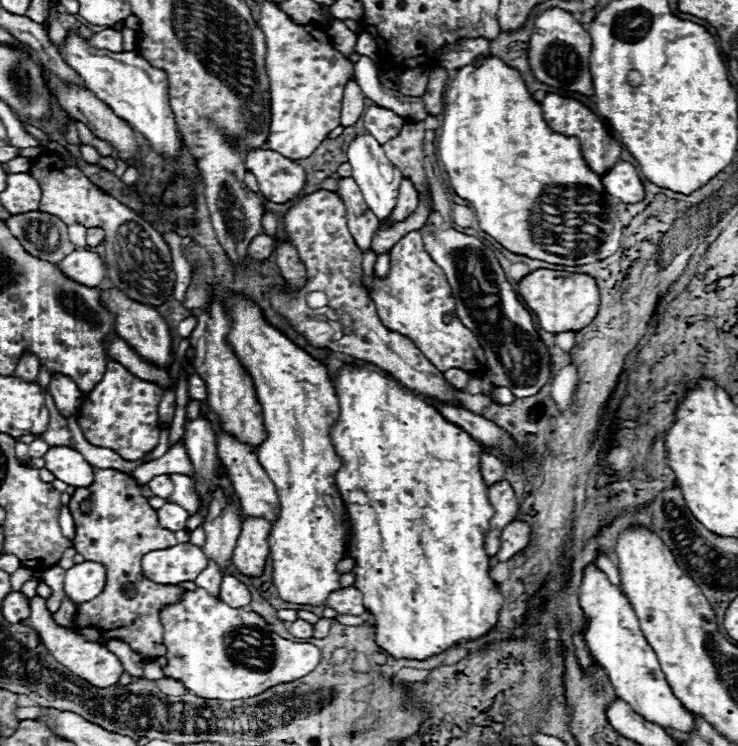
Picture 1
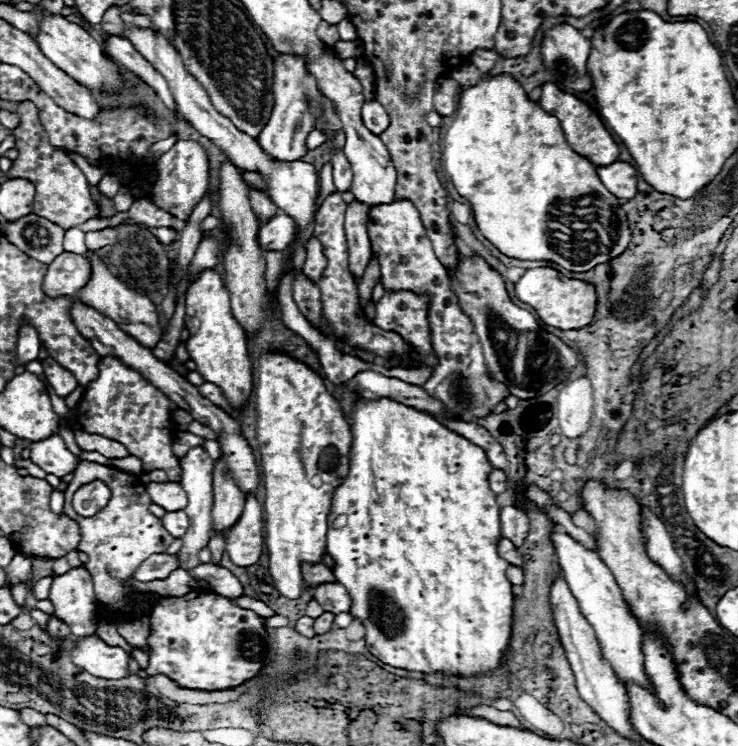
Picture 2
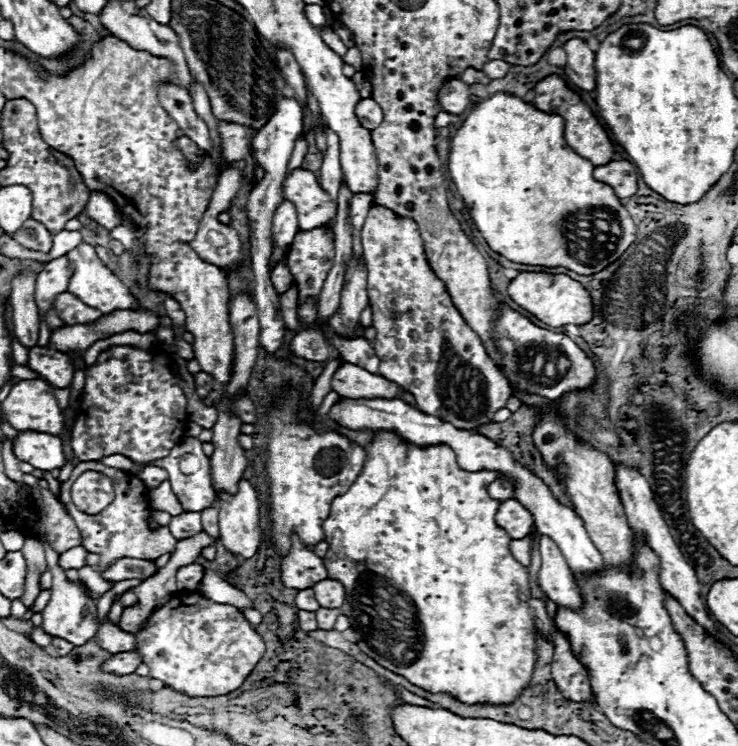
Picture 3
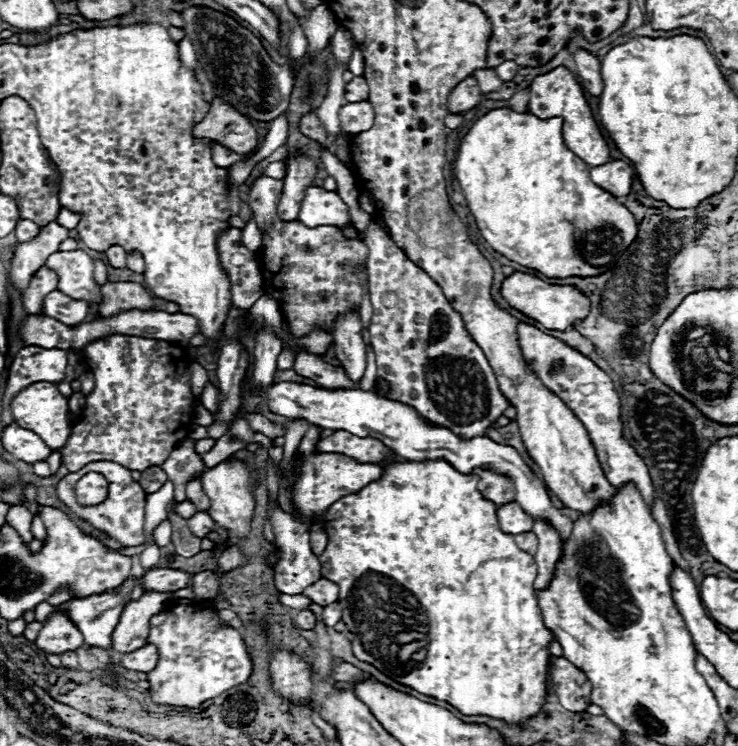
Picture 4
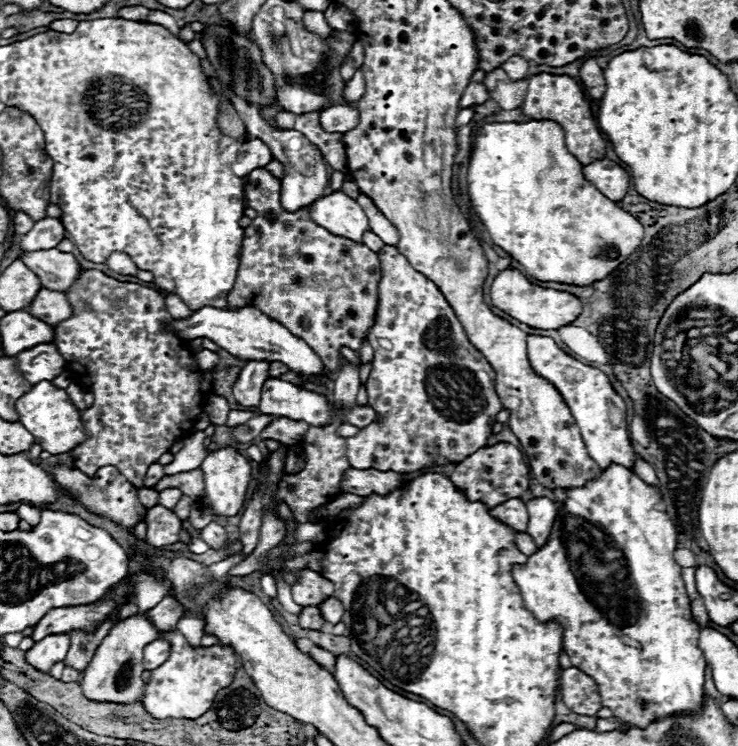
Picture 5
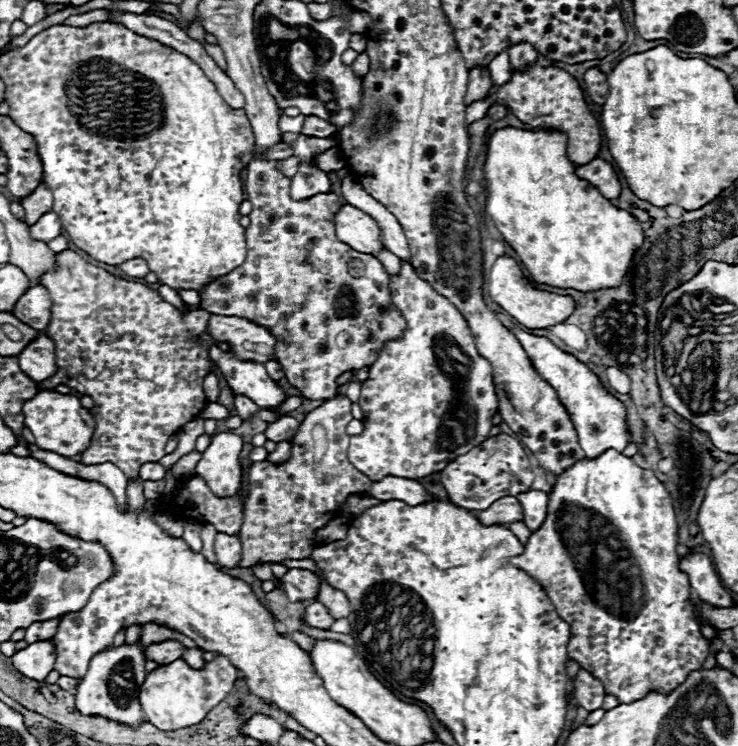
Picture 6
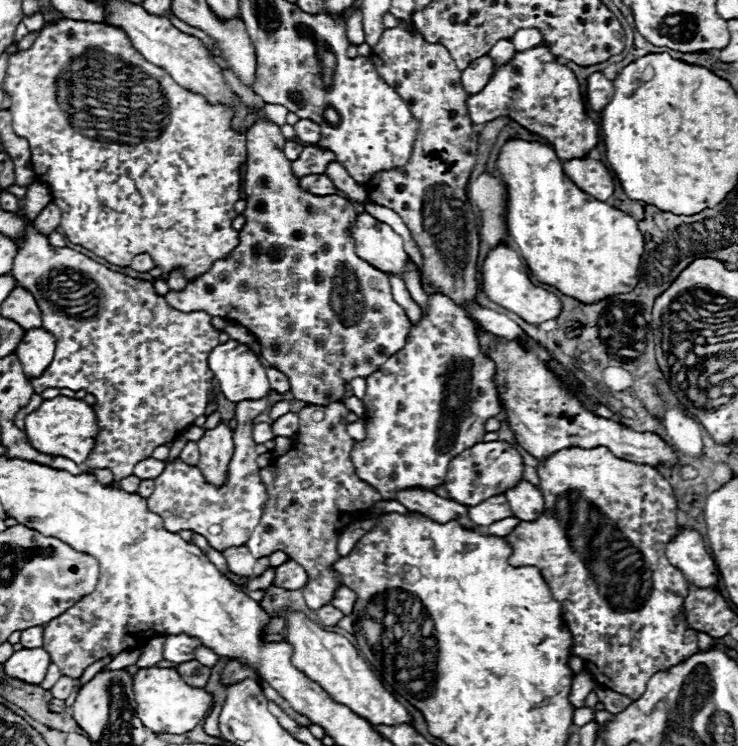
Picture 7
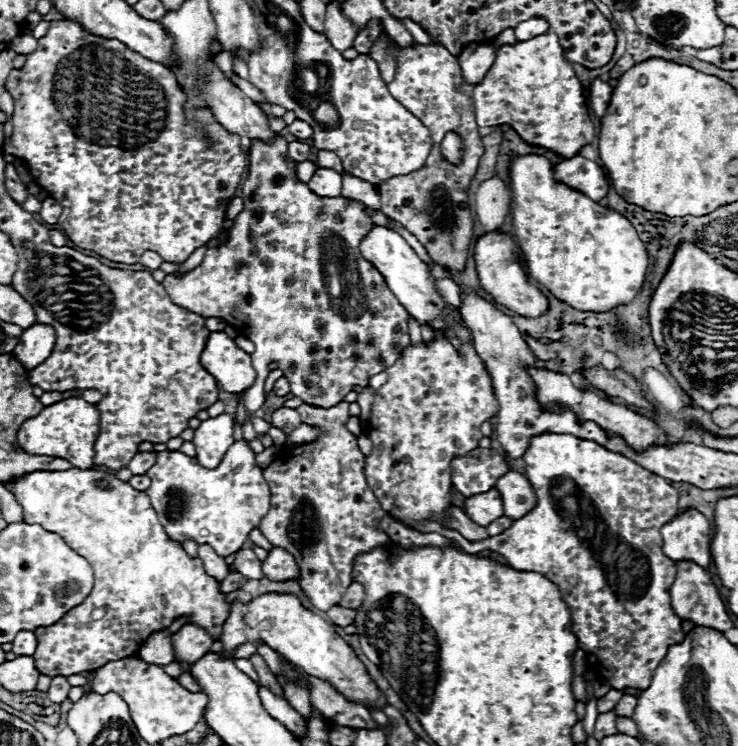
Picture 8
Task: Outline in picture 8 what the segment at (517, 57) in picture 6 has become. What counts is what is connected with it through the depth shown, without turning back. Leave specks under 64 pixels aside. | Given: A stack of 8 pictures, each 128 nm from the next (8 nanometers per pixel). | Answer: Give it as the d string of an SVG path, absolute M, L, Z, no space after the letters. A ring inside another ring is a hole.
M532 18L526 22L520 22L516 28L516 40L532 40L534 36L540 36L542 32L548 32L548 22L544 18Z

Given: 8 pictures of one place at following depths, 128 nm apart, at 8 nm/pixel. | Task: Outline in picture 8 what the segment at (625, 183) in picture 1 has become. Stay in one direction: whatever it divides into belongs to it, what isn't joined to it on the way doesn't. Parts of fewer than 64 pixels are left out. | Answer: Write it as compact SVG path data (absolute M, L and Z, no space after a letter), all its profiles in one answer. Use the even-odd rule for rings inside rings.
M574 156L554 166L554 178L570 188L580 190L594 202L600 202L610 190L610 182L604 170L596 162L582 156Z

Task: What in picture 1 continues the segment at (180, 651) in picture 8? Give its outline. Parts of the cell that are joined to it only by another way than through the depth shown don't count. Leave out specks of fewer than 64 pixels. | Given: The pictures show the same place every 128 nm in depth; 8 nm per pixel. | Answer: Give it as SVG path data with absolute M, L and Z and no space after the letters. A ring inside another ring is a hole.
M38 594L32 598L32 616L30 616L30 626L34 630L40 632L42 636L42 642L44 646L48 648L48 652L66 668L70 668L70 672L74 672L76 676L84 678L88 684L92 686L98 686L98 688L108 688L108 686L116 686L124 668L122 668L122 662L118 660L116 654L108 652L104 646L96 644L96 642L86 642L80 634L76 634L72 628L62 628L62 626L56 626L52 616L48 616L48 608L46 608L46 600L40 598Z

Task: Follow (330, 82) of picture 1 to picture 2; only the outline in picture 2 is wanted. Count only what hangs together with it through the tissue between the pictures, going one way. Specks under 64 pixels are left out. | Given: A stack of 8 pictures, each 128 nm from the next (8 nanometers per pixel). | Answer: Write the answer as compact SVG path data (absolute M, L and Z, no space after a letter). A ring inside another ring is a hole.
M278 52L278 56L274 58L274 86L272 86L272 92L274 92L274 108L272 108L270 120L268 120L266 128L262 130L262 134L256 138L256 142L262 146L262 150L266 154L270 154L272 158L292 162L292 160L300 160L302 156L308 154L306 138L316 128L316 118L310 112L308 96L324 110L324 116L328 118L328 124L330 124L332 130L342 128L334 106L318 90L318 82L316 82L314 76L308 74L306 60L302 56Z

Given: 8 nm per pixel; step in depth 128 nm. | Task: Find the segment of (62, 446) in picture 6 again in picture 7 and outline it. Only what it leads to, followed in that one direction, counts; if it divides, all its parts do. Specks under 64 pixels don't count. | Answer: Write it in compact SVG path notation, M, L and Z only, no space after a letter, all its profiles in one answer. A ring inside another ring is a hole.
M56 396L52 400L44 400L34 412L26 416L24 432L36 450L52 456L64 456L74 460L76 464L82 464L96 444L98 420L92 406L86 404L84 400Z

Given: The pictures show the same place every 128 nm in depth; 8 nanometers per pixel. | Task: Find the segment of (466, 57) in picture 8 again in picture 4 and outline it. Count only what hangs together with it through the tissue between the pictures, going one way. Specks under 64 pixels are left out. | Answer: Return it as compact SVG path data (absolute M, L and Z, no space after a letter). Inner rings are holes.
M470 76L470 78L462 80L462 84L458 84L458 88L454 88L454 92L450 92L448 108L452 114L458 114L458 112L472 110L474 106L478 106L480 100L482 100L482 92L480 92L476 80Z

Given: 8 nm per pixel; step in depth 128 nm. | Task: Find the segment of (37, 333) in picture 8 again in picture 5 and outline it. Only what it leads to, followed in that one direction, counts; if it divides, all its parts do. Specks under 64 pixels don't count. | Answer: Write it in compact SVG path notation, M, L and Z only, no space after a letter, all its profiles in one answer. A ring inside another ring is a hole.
M38 344L34 348L22 350L16 356L18 372L30 382L38 380L54 380L64 372L64 360L54 344Z

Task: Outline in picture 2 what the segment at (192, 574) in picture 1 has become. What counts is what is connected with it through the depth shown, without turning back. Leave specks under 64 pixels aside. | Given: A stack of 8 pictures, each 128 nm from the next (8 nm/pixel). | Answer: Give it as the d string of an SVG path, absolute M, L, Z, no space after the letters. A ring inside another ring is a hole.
M152 554L148 556L140 568L134 572L134 578L138 578L140 582L152 582L152 580L164 580L166 576L170 576L174 570L180 568L180 560L178 554Z

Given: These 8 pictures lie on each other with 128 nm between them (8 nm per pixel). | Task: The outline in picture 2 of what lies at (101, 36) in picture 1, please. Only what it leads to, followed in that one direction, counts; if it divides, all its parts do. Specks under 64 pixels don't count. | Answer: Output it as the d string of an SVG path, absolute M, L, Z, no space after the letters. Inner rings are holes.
M110 36L110 38L106 40L106 48L108 48L108 52L110 52L120 64L124 64L128 70L132 70L134 74L138 74L148 86L152 86L154 92L160 96L160 100L162 100L178 118L182 118L182 114L178 112L178 106L176 106L176 102L174 102L172 94L170 94L170 88L168 88L166 80L164 80L164 76L162 76L158 70L154 70L154 66L148 64L148 62L136 52L136 48L132 46L130 40L118 38L118 36Z

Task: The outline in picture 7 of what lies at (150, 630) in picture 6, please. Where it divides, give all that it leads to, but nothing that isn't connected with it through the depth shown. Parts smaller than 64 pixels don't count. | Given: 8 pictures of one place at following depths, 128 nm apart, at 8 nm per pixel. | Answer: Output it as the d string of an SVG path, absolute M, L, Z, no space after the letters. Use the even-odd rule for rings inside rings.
M198 646L194 652L196 652L198 662L200 662L200 664L204 664L204 666L214 666L214 664L220 660L220 656L218 656L218 654L214 654L212 650L208 650L206 646ZM138 648L138 650L124 650L124 652L120 652L108 666L104 666L104 670L114 670L114 668L132 666L132 664L138 662L140 654L142 654L142 648Z

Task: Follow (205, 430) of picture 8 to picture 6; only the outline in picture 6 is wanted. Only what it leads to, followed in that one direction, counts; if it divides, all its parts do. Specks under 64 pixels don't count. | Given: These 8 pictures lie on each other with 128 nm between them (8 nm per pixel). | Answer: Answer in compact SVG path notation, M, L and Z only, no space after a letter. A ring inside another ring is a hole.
M230 432L212 436L210 446L202 452L202 460L196 466L196 474L206 480L214 496L236 496L242 484L240 466L242 438Z

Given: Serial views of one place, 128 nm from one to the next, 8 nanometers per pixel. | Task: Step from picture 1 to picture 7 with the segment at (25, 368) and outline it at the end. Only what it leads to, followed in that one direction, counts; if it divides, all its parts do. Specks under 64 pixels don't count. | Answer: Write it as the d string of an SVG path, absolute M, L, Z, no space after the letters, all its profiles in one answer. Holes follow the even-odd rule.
M50 202L34 220L34 228L46 236L52 234L58 228L58 224L60 224L60 210L54 202Z

